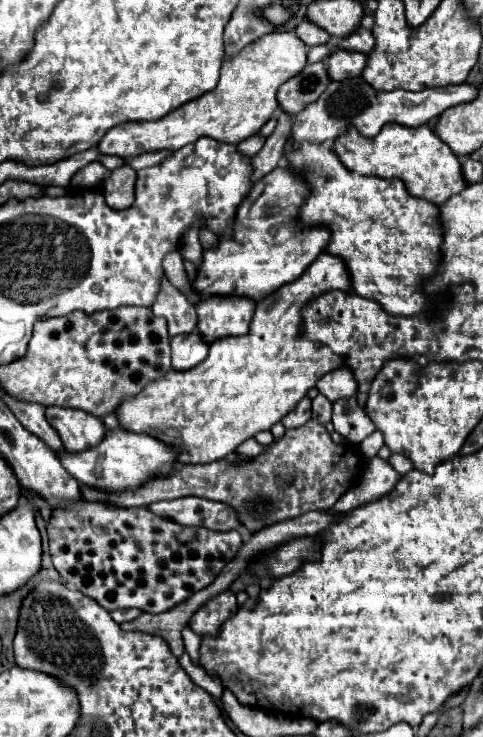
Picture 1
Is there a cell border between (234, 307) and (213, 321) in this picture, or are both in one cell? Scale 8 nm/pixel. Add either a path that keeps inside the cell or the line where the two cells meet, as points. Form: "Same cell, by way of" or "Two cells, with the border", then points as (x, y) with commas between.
Same cell, by way of (213, 324)

